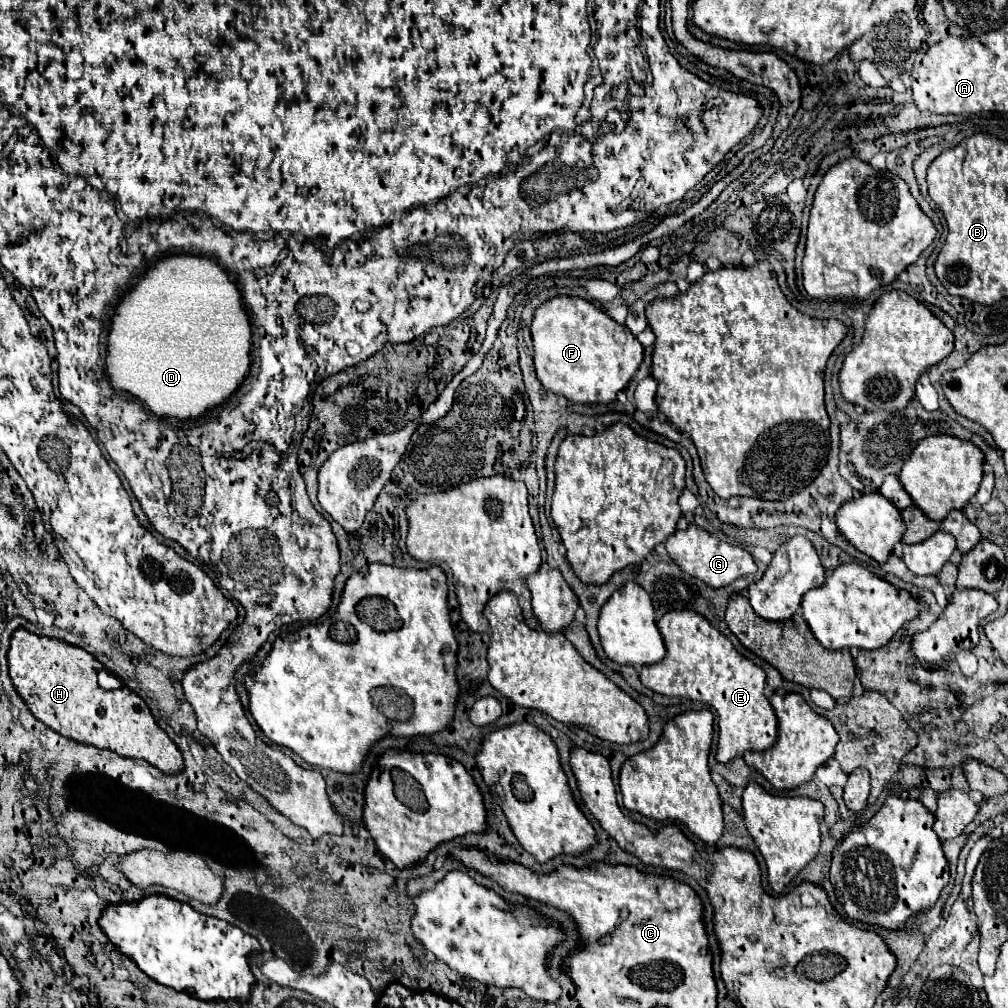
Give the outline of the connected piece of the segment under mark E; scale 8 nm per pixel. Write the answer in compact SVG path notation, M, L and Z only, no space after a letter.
M668 611L660 617L658 629L664 637L666 655L662 661L642 667L642 685L660 695L704 701L716 709L720 725L716 761L728 763L744 751L770 749L778 737L778 721L764 695L764 671L740 655L722 633L716 633L716 629L694 611Z

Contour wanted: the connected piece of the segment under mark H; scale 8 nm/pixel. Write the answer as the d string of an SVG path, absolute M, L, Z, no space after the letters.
M20 627L14 631L10 641L8 665L18 693L28 703L30 711L50 729L56 729L74 741L110 749L122 757L144 759L168 775L184 771L182 753L160 729L144 699L126 685L112 691L102 689L96 675L104 665L84 649L52 637L34 635Z

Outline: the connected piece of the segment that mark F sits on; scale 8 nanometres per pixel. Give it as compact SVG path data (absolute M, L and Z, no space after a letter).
M554 297L542 303L530 325L534 343L534 369L544 389L564 395L572 403L612 403L616 393L626 389L634 373L642 363L642 345L638 339L620 323L610 319L602 309L580 297Z

